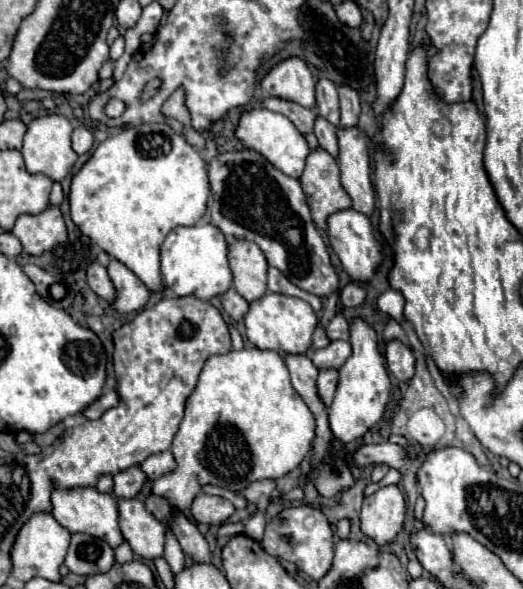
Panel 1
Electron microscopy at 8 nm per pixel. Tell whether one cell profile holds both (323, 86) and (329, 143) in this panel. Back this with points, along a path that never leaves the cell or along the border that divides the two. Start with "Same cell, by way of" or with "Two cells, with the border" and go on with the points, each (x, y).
Two cells, with the border (318, 116), (323, 117), (323, 119), (329, 121), (330, 124), (338, 126)

